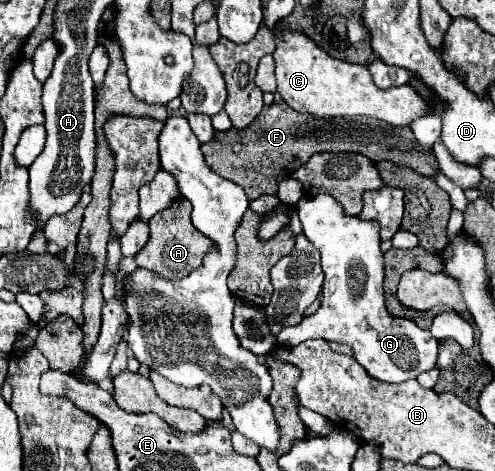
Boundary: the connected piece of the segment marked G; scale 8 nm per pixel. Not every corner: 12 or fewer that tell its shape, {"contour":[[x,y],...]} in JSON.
{"contour":[[329,194],[301,198],[321,254],[319,310],[277,342],[349,344],[399,384],[431,370],[439,342],[387,314],[377,222]]}

